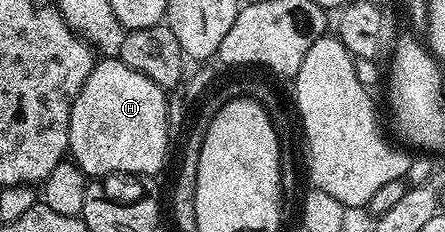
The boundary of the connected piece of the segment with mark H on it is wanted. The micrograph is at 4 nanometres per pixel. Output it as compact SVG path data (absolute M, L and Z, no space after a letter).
M105 56L94 65L91 76L87 76L87 80L83 84L83 88L79 92L79 96L73 105L71 112L71 128L69 129L69 154L72 161L87 176L120 176L122 174L147 174L150 176L160 175L160 170L165 166L165 153L169 150L171 137L168 134L166 91L159 84L155 84L155 80L151 80L147 76L143 76L143 72L135 72L127 64L123 64L120 57Z

